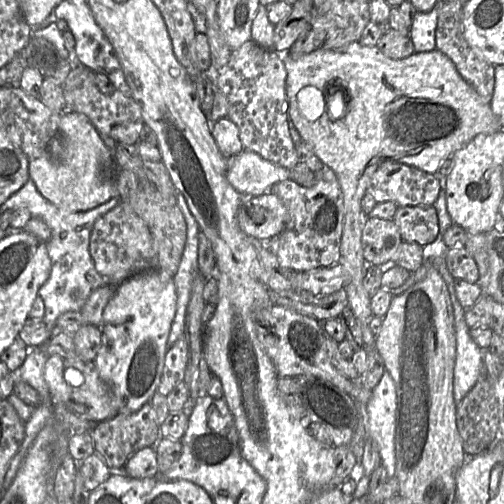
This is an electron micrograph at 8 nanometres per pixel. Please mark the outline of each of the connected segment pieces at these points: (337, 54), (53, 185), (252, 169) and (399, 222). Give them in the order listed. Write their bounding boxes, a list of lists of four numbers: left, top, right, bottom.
[[283,42,502,327],[29,109,118,212],[226,149,290,198],[393,205,440,246]]

